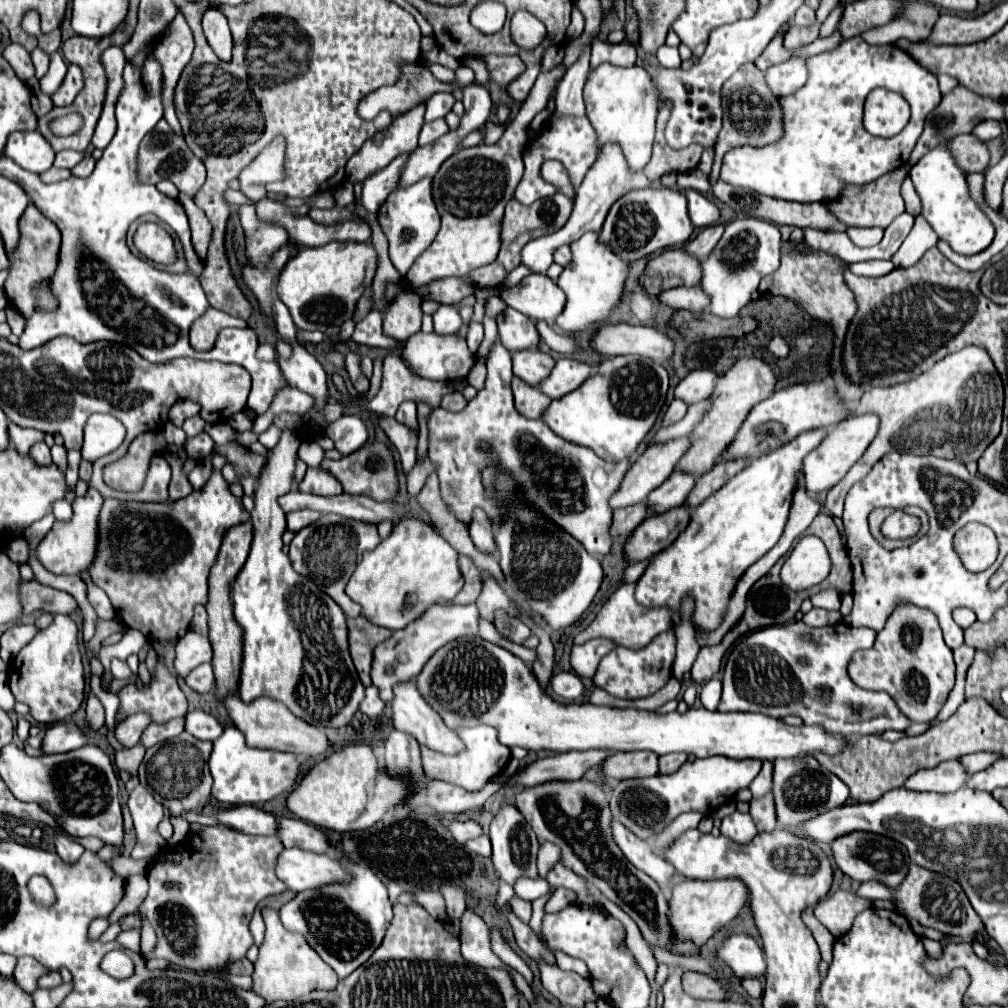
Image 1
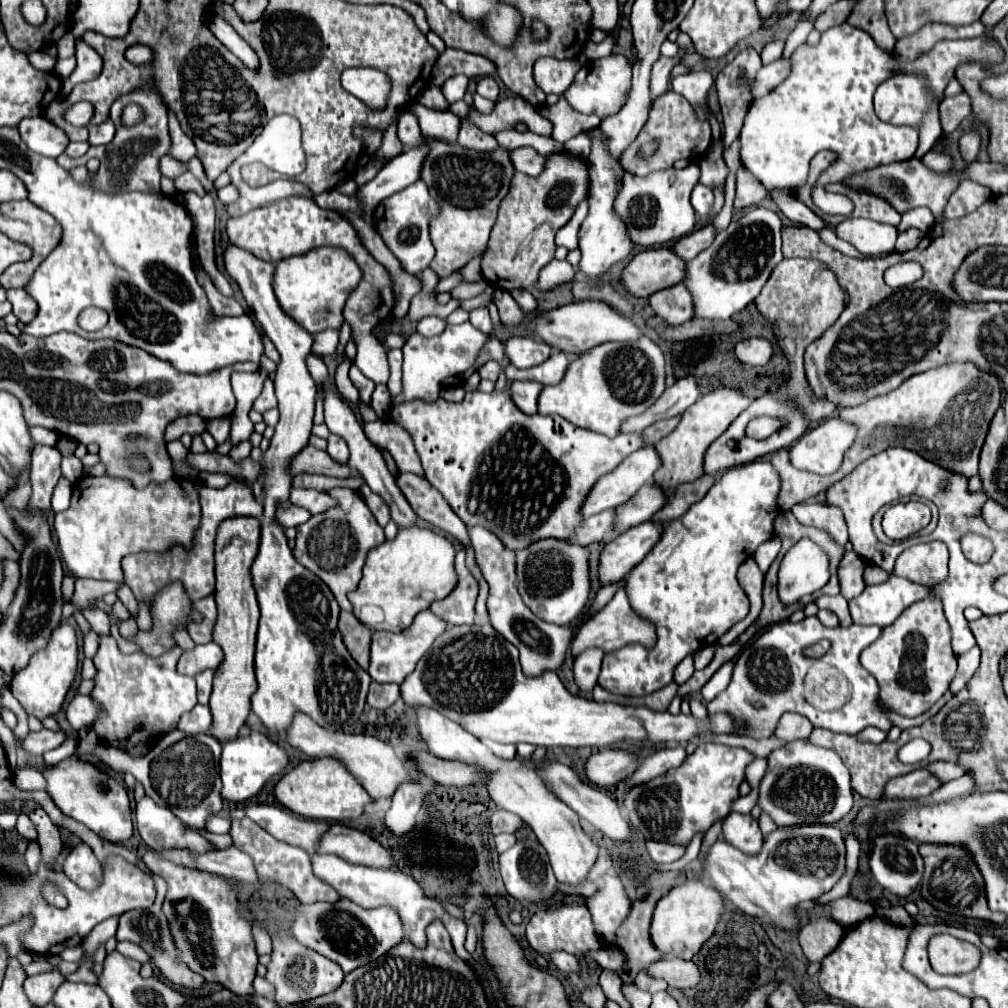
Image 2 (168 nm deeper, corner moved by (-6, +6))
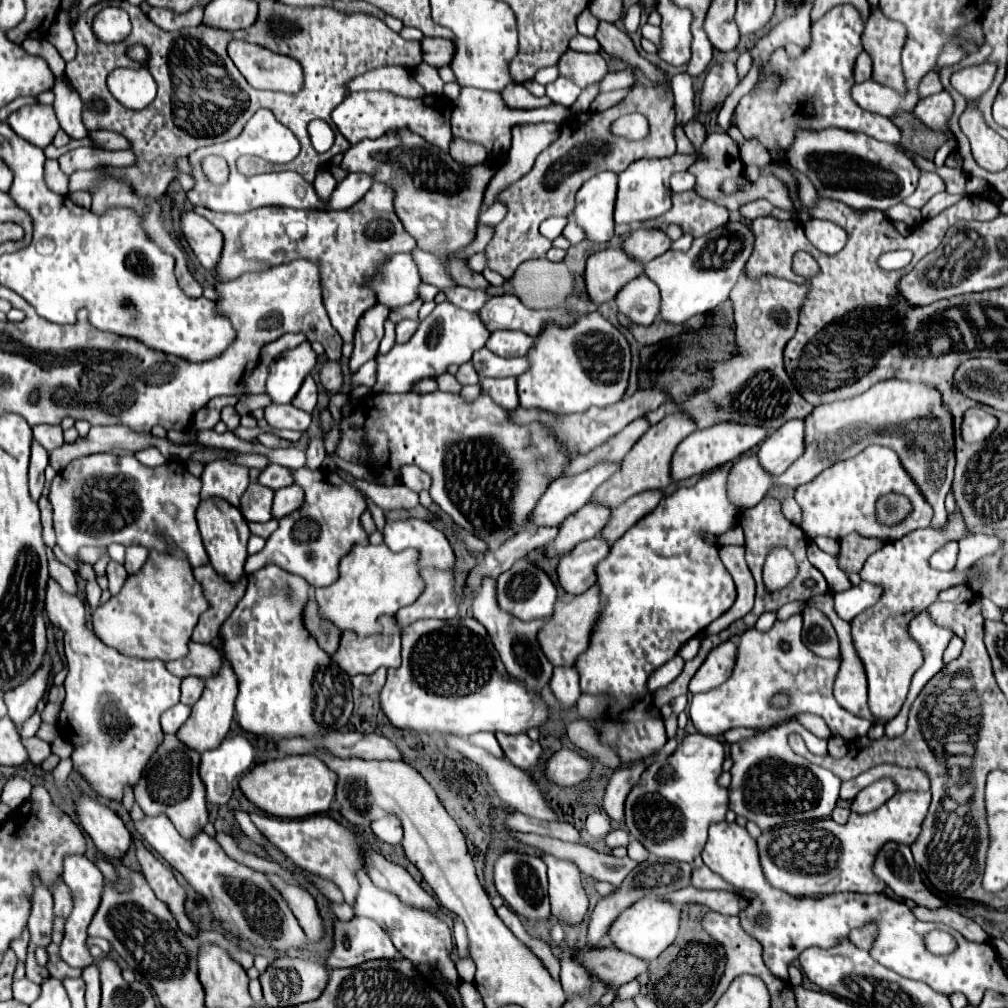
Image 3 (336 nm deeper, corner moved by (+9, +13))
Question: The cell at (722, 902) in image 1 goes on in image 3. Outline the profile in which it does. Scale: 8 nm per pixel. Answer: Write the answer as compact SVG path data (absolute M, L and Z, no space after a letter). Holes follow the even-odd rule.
M648 895L642 897L640 901L636 901L632 907L628 907L612 925L608 937L610 941L626 953L632 953L636 957L642 959L656 959L666 947L670 947L678 935L678 927L680 927L680 915L682 911L678 907L674 907L670 901Z

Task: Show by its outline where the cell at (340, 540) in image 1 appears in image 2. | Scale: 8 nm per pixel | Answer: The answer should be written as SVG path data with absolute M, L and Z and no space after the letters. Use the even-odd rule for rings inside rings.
M331 488L329 496L335 496L337 506L325 510L323 514L311 516L305 524L299 524L293 556L299 564L303 564L309 572L317 574L333 592L339 606L343 610L351 610L351 602L347 600L347 592L355 590L361 578L361 568L371 548L385 542L383 528L375 522L375 516L367 508L365 500L359 492L351 488Z

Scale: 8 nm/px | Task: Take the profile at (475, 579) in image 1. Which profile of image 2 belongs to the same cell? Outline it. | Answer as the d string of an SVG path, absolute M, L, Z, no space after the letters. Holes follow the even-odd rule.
M459 548L457 556L455 556L455 572L457 572L455 590L447 598L443 598L439 602L433 602L429 606L429 610L451 626L473 624L479 584L477 584L477 580L473 578L473 574L469 572L469 568L465 564L465 550L463 548Z

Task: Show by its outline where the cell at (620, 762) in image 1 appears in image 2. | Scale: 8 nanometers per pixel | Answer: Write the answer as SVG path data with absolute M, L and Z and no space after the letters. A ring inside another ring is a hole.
M601 750L587 758L585 762L585 776L589 784L595 786L613 786L629 778L637 768L635 754L625 750Z

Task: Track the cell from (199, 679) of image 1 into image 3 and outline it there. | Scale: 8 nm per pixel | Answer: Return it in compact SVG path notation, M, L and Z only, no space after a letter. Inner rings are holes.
M184 677L182 679L182 697L180 697L180 701L184 705L192 707L200 699L202 691L204 691L204 681L200 677Z

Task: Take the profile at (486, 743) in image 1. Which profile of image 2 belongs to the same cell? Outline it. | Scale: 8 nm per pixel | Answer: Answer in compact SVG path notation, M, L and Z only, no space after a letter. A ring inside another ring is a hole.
M487 742L491 746L491 750L501 756L501 758L515 758L515 746L513 744L497 744L497 742Z

